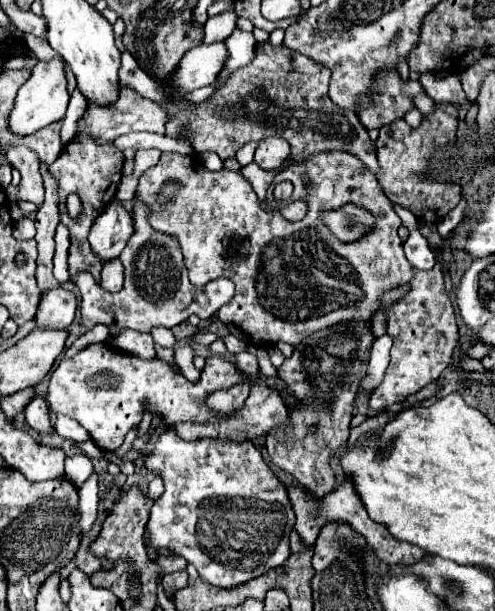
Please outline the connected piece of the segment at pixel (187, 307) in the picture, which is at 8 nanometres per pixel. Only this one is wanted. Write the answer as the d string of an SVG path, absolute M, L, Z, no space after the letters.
M138 196L132 198L134 204L134 236L128 240L126 248L120 254L124 264L124 288L116 294L98 286L98 282L88 272L78 272L70 282L80 292L82 304L82 324L92 328L102 322L110 328L112 334L118 334L122 328L132 328L138 332L150 332L154 326L174 328L176 324L188 320L190 314L198 314L202 320L212 318L228 300L234 296L234 283L224 277L198 288L188 280L186 266L182 262L182 252L178 240L168 234L162 234L150 226L150 208L142 204Z

